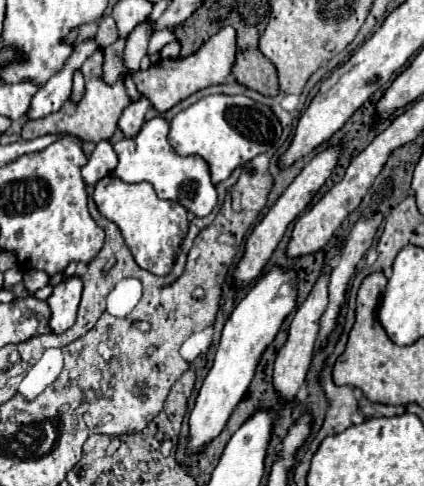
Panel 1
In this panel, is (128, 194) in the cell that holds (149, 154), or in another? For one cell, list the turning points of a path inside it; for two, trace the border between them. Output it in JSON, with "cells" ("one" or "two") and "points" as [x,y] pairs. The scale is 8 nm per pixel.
{"cells":"two","points":[[113,174],[118,179],[122,179],[124,183],[134,184],[141,183],[142,181],[151,183],[160,199],[180,203],[191,215]]}

